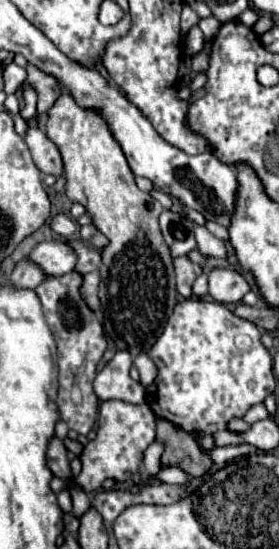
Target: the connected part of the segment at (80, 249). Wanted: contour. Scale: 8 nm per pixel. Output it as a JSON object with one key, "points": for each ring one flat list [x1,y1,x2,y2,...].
{"points":[[69,240,69,244,71,244,71,246,77,250,79,260,77,260,75,270,77,270,79,274,87,274,87,272,97,270,97,266,99,266,99,262,101,262,99,252,89,250,89,248,87,248,87,246,83,246,79,240]]}

